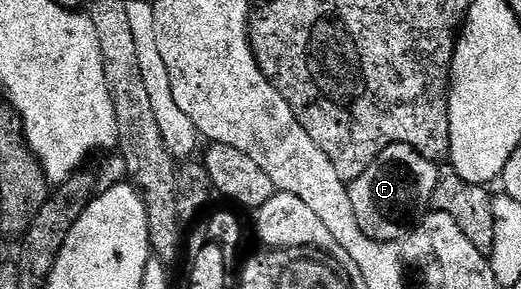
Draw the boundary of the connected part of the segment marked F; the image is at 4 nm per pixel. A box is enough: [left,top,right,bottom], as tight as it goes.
[348,145,440,241]

